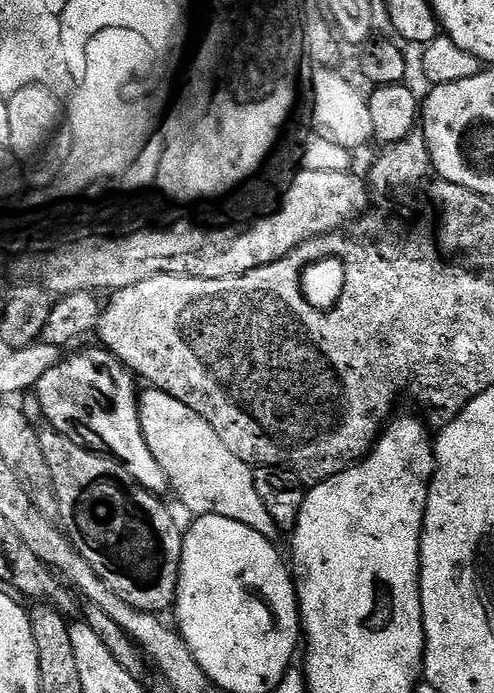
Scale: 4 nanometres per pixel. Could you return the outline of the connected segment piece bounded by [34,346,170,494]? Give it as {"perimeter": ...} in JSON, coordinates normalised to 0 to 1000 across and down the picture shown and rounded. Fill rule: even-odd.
{"perimeter":[[[170,502],[148,514],[132,512],[109,534],[93,534],[85,545],[73,553],[69,570],[81,576],[81,589],[89,593],[95,610],[115,623],[134,626],[146,635],[158,635],[172,646],[188,652],[217,655],[231,664],[241,664],[259,677],[296,709],[332,713],[342,709],[340,685],[324,668],[312,661],[304,644],[291,631],[287,609],[283,608],[283,580],[279,576],[277,550],[263,537],[217,502]]]}

